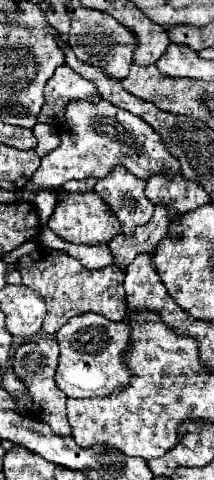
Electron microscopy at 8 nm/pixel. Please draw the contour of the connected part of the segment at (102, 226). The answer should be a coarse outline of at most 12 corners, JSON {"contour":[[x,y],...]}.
{"contour":[[96,192],[56,202],[48,228],[74,244],[110,242],[118,218]]}

